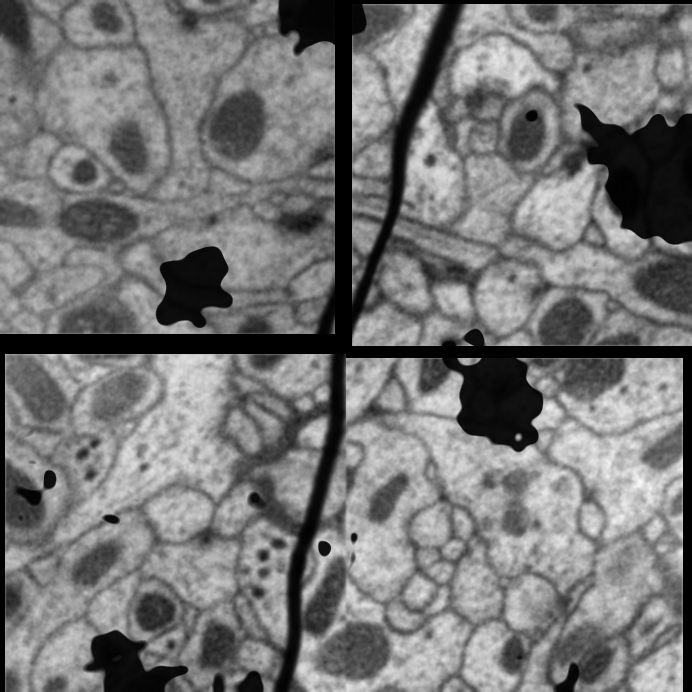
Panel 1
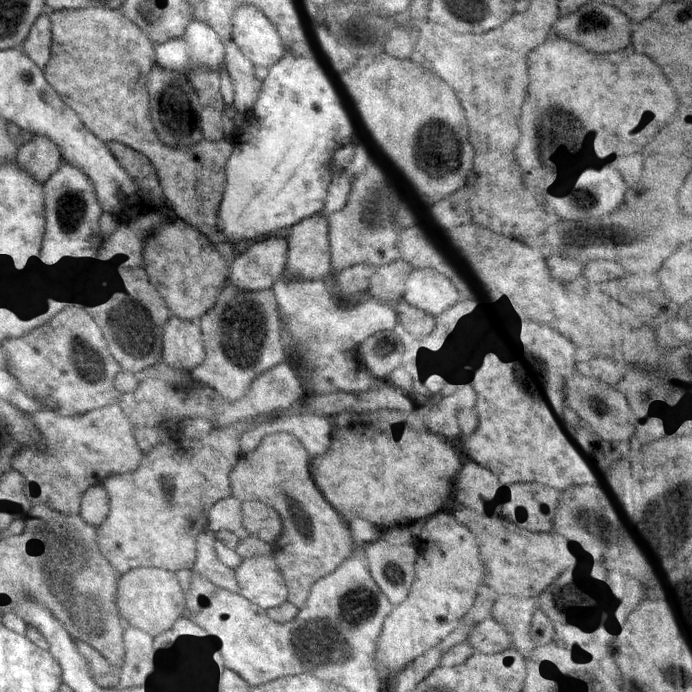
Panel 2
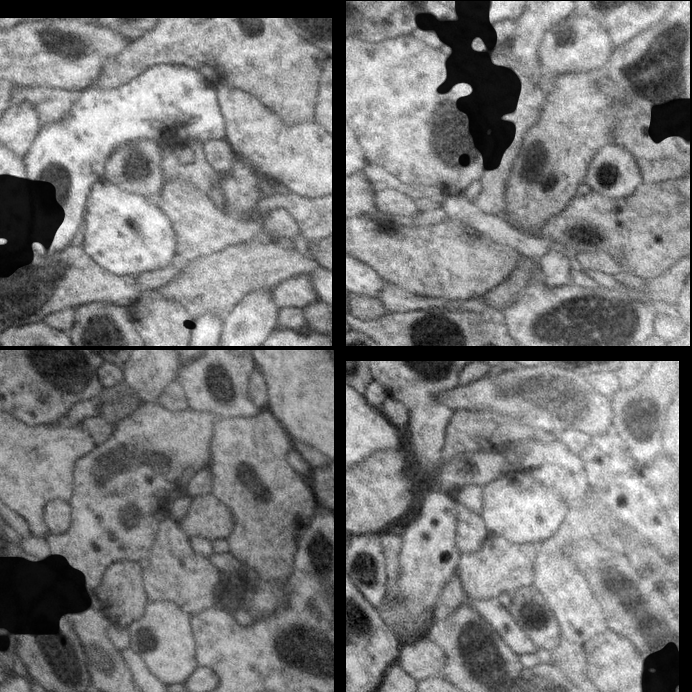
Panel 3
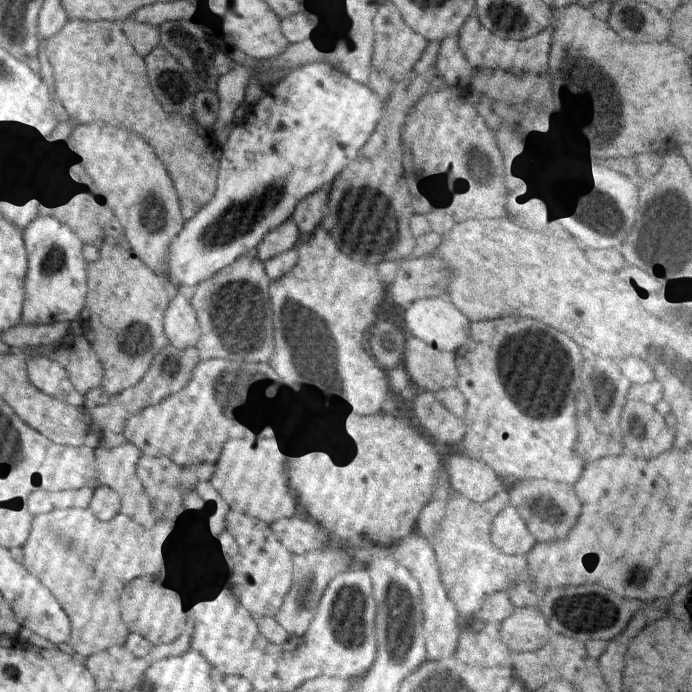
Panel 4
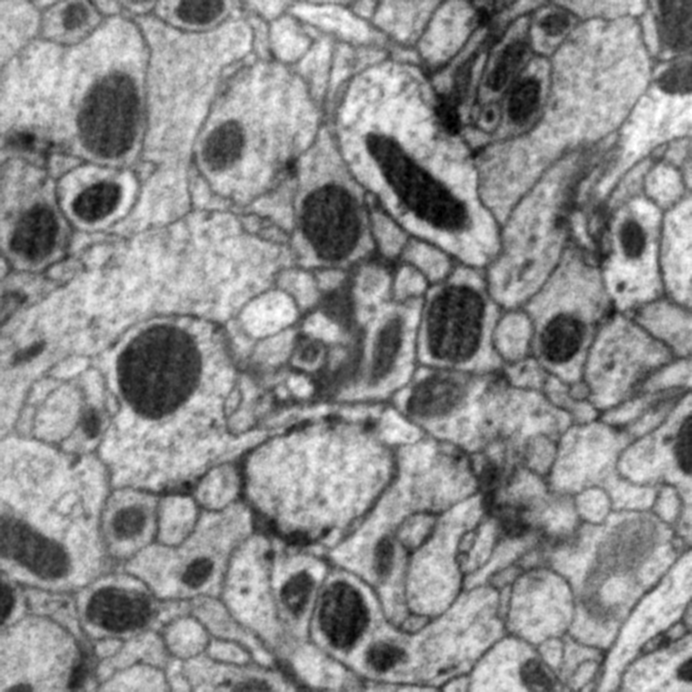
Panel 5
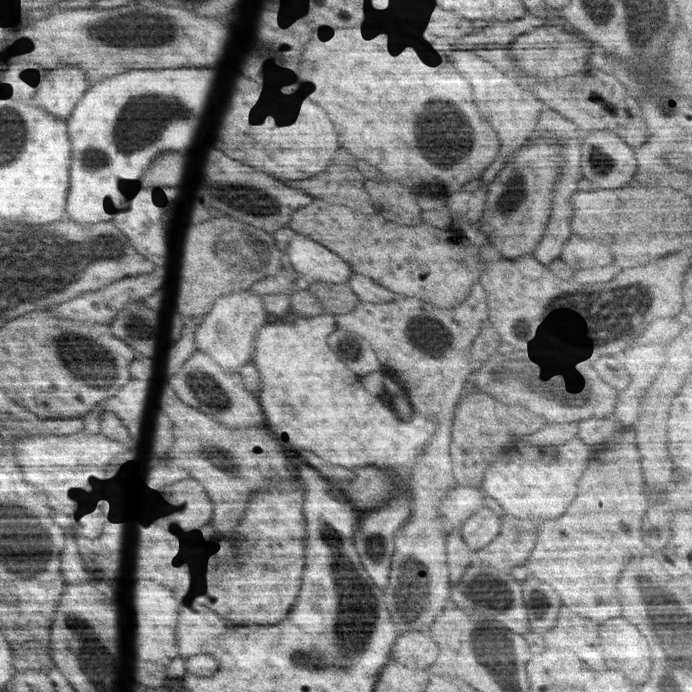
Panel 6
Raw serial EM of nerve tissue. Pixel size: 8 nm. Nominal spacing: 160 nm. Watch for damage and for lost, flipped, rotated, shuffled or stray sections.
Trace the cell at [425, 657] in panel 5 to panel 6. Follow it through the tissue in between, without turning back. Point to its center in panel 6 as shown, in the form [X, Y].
[279, 679]

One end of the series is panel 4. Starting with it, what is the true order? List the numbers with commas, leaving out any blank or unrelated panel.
4, 5, 2, 1, 3, 6

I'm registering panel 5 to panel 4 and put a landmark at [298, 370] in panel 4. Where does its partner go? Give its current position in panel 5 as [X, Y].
[393, 370]

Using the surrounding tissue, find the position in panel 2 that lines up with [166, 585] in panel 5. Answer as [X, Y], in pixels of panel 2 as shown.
[534, 580]

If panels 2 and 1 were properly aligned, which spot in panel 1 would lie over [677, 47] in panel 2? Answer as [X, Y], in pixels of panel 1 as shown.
[2, 33]

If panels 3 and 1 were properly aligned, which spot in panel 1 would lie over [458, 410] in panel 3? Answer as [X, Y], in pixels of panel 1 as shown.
[238, 407]

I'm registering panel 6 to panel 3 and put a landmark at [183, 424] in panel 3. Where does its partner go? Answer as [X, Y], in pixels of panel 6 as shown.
[170, 416]

